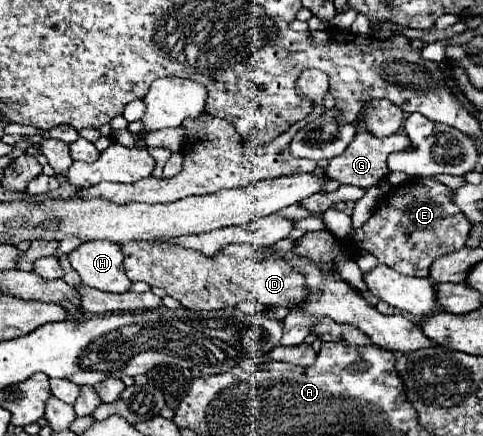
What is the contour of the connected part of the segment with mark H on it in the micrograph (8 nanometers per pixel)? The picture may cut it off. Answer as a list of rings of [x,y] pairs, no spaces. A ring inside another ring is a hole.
[[[85,242],[69,254],[69,260],[85,286],[117,294],[131,290],[133,282],[123,270],[123,252],[115,242]]]

